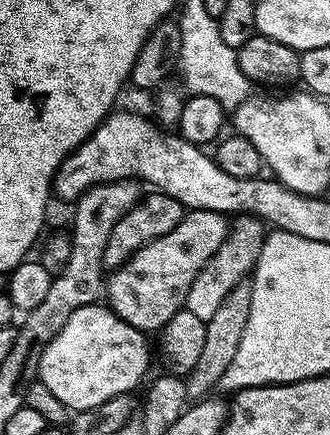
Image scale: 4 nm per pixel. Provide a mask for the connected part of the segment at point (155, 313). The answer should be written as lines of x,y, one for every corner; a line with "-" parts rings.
191,210
167,232
135,252
107,278
107,305
127,324
142,332
160,332
187,300
187,292
199,272
219,252
229,235
230,219
219,212

